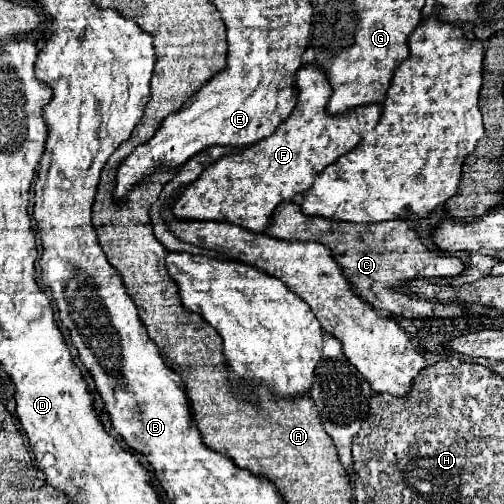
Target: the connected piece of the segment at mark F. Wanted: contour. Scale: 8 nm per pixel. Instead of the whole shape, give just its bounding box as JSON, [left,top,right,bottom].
[172,66,382,230]

